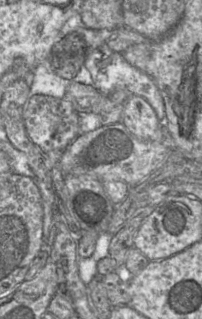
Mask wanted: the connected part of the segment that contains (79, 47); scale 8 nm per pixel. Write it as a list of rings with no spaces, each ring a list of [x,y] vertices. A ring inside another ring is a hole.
[[[60,31],[48,52],[47,61],[56,75],[71,81],[84,65],[86,55],[87,44],[79,32]]]

